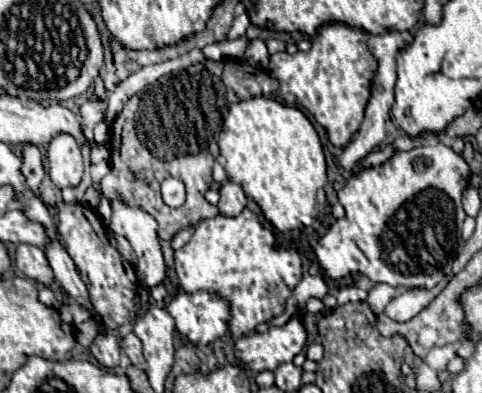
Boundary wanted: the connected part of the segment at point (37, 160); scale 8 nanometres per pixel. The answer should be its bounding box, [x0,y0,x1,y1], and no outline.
[21,145,45,193]

